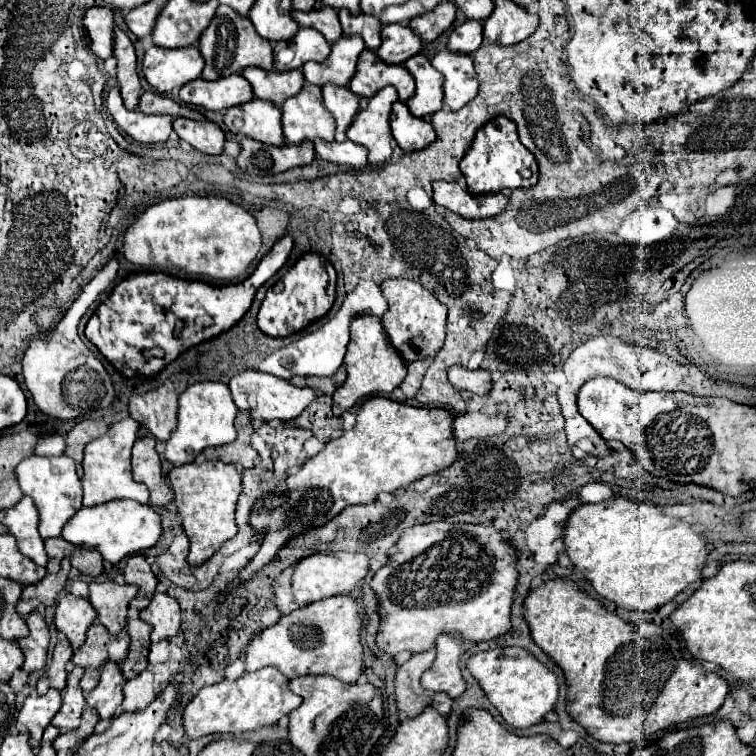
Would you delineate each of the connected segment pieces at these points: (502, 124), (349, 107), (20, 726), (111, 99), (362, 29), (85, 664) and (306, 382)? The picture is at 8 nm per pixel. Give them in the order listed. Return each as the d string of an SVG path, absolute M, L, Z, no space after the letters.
M495 116L475 134L471 150L461 160L461 174L465 178L467 190L471 194L489 194L489 192L507 192L515 188L529 188L537 182L539 170L535 156L519 142L517 126L505 116Z
M325 84L323 86L323 102L333 112L335 122L337 122L337 132L335 140L341 142L345 140L345 132L353 118L357 116L361 108L361 96L353 94L347 86L337 86L337 84Z
M49 690L45 696L29 696L17 716L17 730L29 734L29 746L37 748L43 730L49 726L53 714L61 708L61 694Z
M113 86L107 94L107 110L121 130L125 130L133 140L143 144L159 144L173 132L173 116L145 116L137 110L127 110L123 106L119 86Z
M339 10L339 22L343 28L343 34L361 34L369 50L377 50L381 46L381 22L371 14L357 14L353 16L349 10Z
M93 624L87 630L87 640L85 644L73 654L73 664L85 668L85 676L81 680L81 688L85 692L93 690L99 684L99 674L101 666L109 660L109 644L113 640L121 640L121 636L113 636L107 632L103 624Z
M341 366L333 376L329 378L317 378L317 376L293 376L289 382L293 386L299 386L299 388L313 388L317 390L319 394L333 394L347 378L347 372L345 372L345 366Z

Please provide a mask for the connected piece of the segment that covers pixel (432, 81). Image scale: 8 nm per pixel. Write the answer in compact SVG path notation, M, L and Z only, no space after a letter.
M415 54L405 62L405 68L415 78L415 94L405 102L411 114L419 118L443 108L443 76L431 66L425 54Z

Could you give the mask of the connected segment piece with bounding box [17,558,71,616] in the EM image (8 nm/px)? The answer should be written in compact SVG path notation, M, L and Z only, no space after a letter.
M63 558L63 562L61 562L61 572L59 572L59 574L55 574L55 576L53 576L53 574L47 574L39 584L25 586L21 598L23 598L23 600L33 600L31 606L35 606L35 608L17 608L17 612L19 612L21 616L27 616L27 614L31 614L33 610L37 610L37 606L51 606L51 604L57 600L59 592L61 592L61 590L65 588L65 584L67 584L69 568L71 568L69 560Z

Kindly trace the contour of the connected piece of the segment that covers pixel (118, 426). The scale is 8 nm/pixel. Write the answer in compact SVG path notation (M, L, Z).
M125 418L121 422L115 422L109 426L107 434L93 440L85 448L85 458L83 458L83 506L97 506L105 504L111 500L119 498L131 498L141 504L149 502L149 490L145 484L137 484L131 476L131 448L137 440L137 430L139 422L133 418Z

